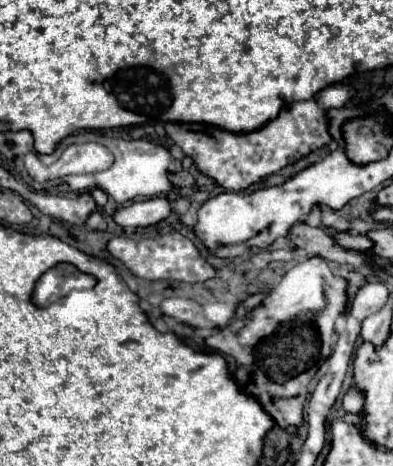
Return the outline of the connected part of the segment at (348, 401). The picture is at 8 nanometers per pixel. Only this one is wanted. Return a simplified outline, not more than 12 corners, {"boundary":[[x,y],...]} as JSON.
{"boundary":[[355,389],[343,397],[345,411],[361,413],[363,395]]}

